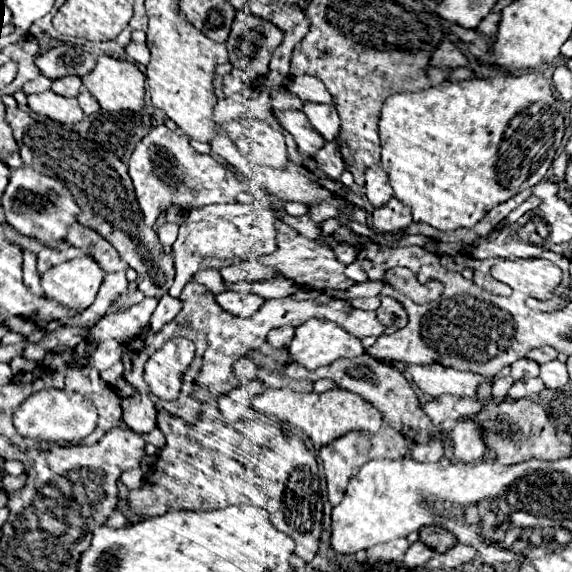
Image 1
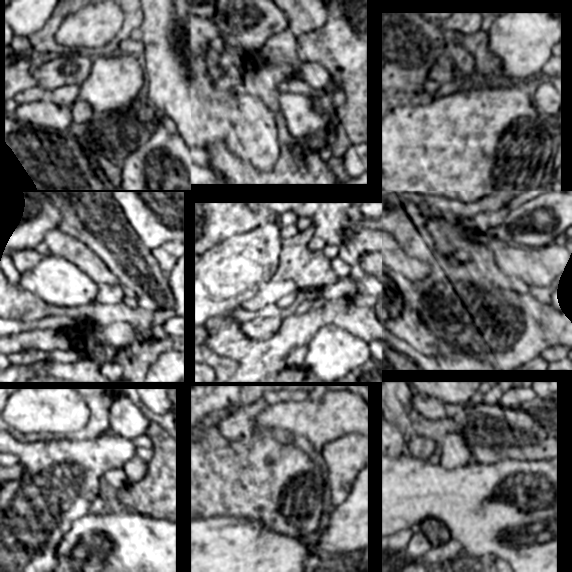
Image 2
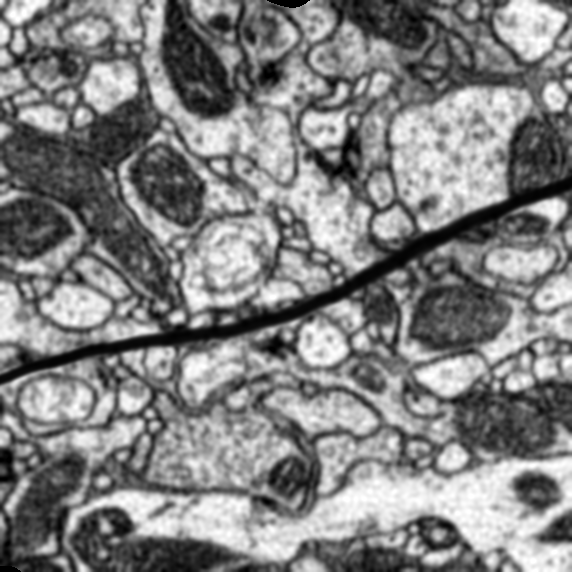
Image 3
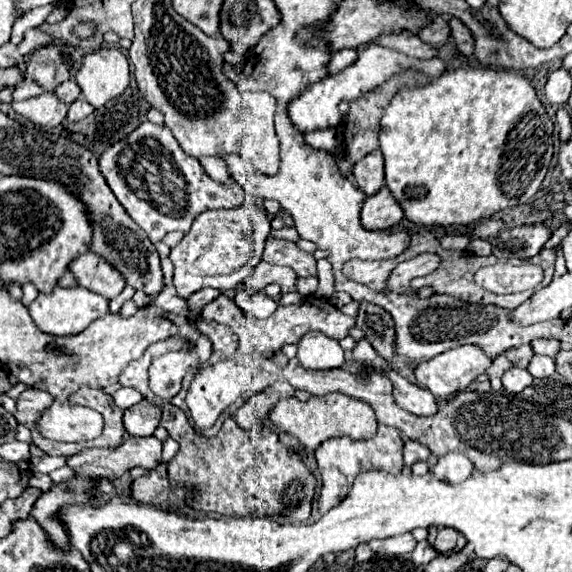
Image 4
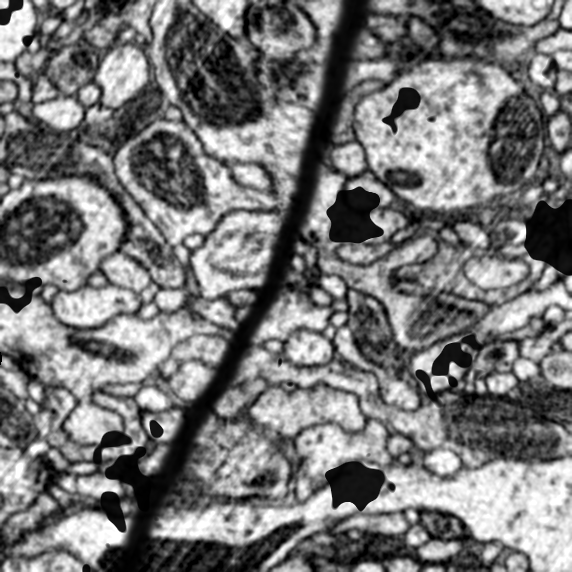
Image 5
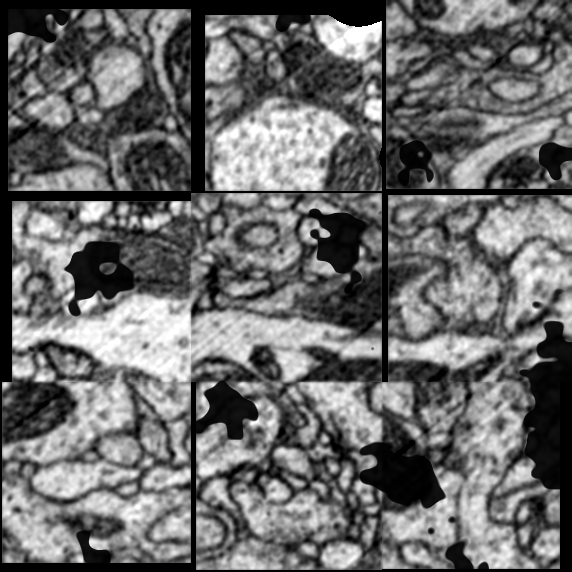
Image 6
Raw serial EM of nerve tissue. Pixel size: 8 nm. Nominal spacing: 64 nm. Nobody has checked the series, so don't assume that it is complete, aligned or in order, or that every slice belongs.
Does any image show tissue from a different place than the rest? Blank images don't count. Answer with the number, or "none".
none

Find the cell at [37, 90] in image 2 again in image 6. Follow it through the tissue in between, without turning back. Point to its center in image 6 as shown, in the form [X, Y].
[31, 86]

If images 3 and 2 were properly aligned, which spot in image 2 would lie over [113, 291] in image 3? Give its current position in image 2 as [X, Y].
[100, 276]

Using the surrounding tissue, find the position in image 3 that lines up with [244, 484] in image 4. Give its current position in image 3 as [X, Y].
[233, 462]

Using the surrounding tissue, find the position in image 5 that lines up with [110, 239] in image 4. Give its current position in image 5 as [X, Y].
[128, 239]

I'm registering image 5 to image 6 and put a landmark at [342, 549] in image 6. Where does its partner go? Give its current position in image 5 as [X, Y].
[309, 348]

